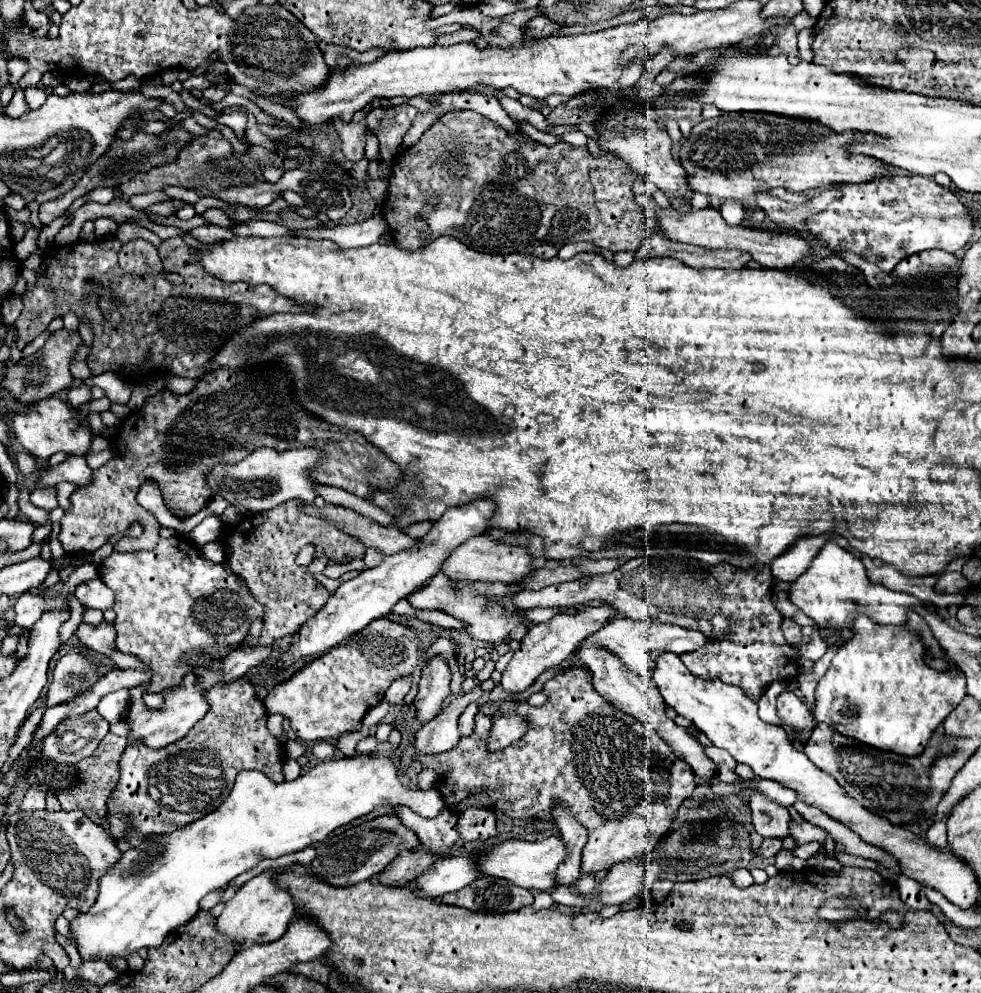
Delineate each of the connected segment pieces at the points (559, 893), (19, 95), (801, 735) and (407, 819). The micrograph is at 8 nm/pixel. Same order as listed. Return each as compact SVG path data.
M566 885L554 887L554 889L552 889L552 899L554 899L554 903L558 903L558 905L570 905L570 907L574 907L574 909L582 909L582 907L586 907L588 901L590 901L590 897L582 897L582 895L578 895L572 887L566 887Z
M16 91L12 101L6 105L4 113L8 113L10 117L20 117L20 113L24 115L28 111L28 105L24 103L24 91Z
M784 691L778 697L778 717L782 719L784 725L794 729L796 739L802 743L806 743L810 739L810 735L816 727L808 707L790 691Z
M394 807L396 815L400 817L402 825L406 825L408 829L412 829L422 847L438 857L448 857L454 843L458 841L458 831L456 831L456 823L458 817L454 813L450 813L448 809L444 809L438 817L434 819L426 819L416 815L414 811L410 811L408 807Z

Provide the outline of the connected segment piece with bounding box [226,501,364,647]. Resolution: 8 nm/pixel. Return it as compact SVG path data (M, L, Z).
M298 501L280 503L270 511L240 519L238 523L228 527L226 541L230 543L228 555L232 571L246 579L246 585L252 591L254 599L264 607L264 627L260 639L254 641L252 637L246 637L240 647L266 647L280 637L298 633L300 627L328 601L326 587L320 585L304 567L298 567L294 561L296 553L304 545L318 545L316 557L326 555L332 559L332 563L338 563L340 557L364 557L362 543L338 531L324 519L304 515L298 509Z

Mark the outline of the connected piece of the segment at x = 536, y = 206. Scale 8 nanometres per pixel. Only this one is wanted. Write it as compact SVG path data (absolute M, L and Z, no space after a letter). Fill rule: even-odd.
M450 111L450 113L442 115L442 117L420 137L420 141L418 141L416 145L412 145L410 149L402 151L402 153L396 157L394 169L392 169L392 177L390 177L388 197L386 197L386 217L384 217L384 219L386 219L386 223L388 223L388 229L390 229L390 233L392 233L394 243L396 243L398 247L418 249L418 247L422 247L432 235L430 235L430 233L424 233L424 231L426 231L424 227L412 227L412 221L416 219L418 213L422 213L422 209L430 207L430 205L426 205L426 199L428 199L430 195L438 195L442 207L454 207L454 209L464 211L464 213L468 215L468 223L466 223L464 227L456 229L456 231L454 231L454 237L460 239L464 245L468 245L468 247L472 247L472 249L480 249L480 247L482 247L484 253L522 253L522 251L524 251L524 253L530 253L530 255L548 259L548 257L554 257L554 255L558 253L558 249L564 247L564 245L570 243L570 241L574 241L574 243L578 243L578 241L590 241L590 243L594 243L596 247L608 249L608 251L612 251L612 253L618 253L618 251L636 251L636 249L642 245L642 241L646 239L646 235L648 235L648 225L646 225L644 207L640 207L640 205L634 203L634 193L632 193L632 183L634 183L634 181L636 181L636 173L634 173L622 159L618 159L618 157L612 155L612 153L602 153L602 155L596 155L596 157L594 157L594 155L590 155L590 151L588 151L586 147L572 147L572 145L568 145L568 143L556 143L556 145L550 145L550 147L548 147L548 145L536 143L536 141L532 141L532 139L528 139L528 137L524 137L524 135L508 133L508 131L504 131L500 125L496 125L494 121L482 117L482 115L476 113L476 111ZM448 145L450 145L450 149L460 149L460 147L464 147L464 151L462 151L462 161L466 163L468 171L466 171L466 175L464 175L460 181L458 181L458 177L454 177L454 173L450 171L448 165L440 163L440 155L442 155L444 149L448 149Z

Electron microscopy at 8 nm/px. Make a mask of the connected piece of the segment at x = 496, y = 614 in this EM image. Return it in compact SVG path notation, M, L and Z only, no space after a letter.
M436 573L436 575L432 577L432 581L430 581L428 587L410 593L406 599L408 599L408 601L412 603L412 607L416 607L416 609L438 609L438 611L444 611L444 613L448 613L448 615L452 615L452 617L456 617L456 619L466 621L466 623L468 623L468 633L470 633L474 639L480 639L480 641L502 643L502 641L508 637L508 633L512 631L514 625L520 625L520 623L528 625L528 621L524 621L524 619L520 619L520 617L516 617L516 615L506 617L508 611L506 611L502 605L498 605L496 601L490 601L490 599L486 599L486 597L474 595L474 591L472 591L470 587L460 589L460 591L454 589L452 583L450 583L450 579L448 579L446 575L442 575L442 573Z

